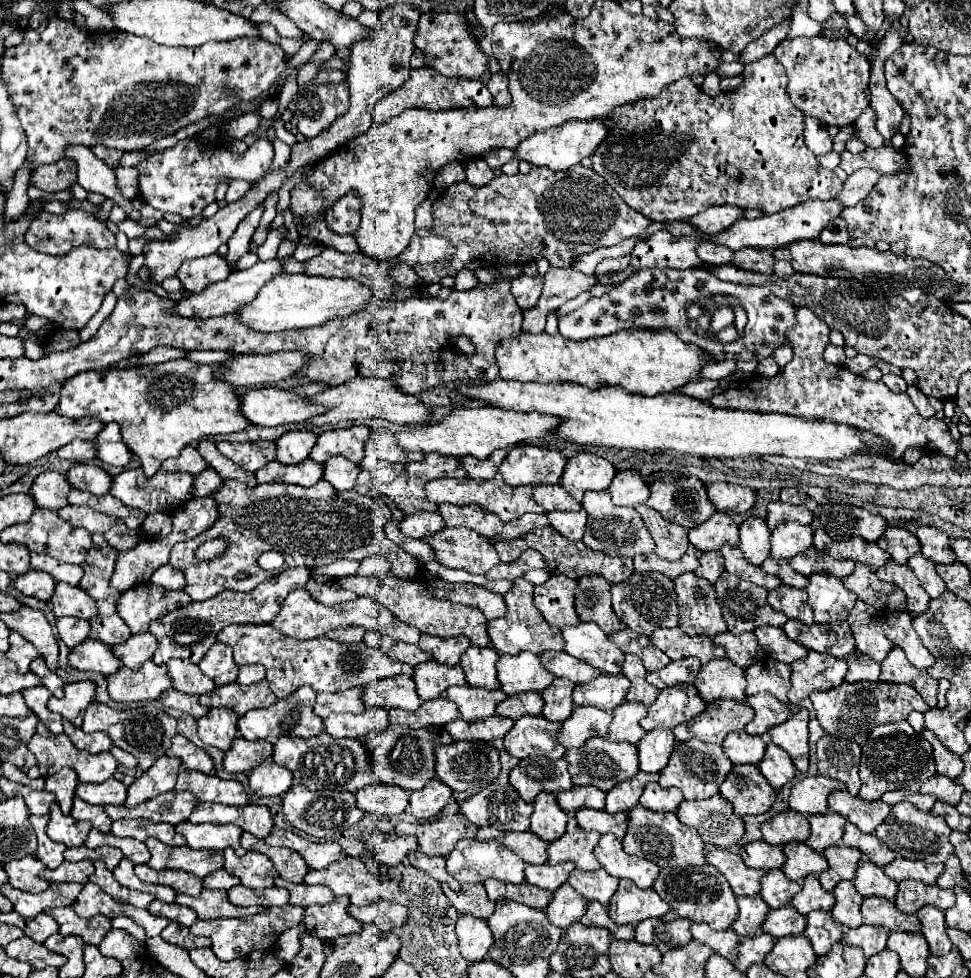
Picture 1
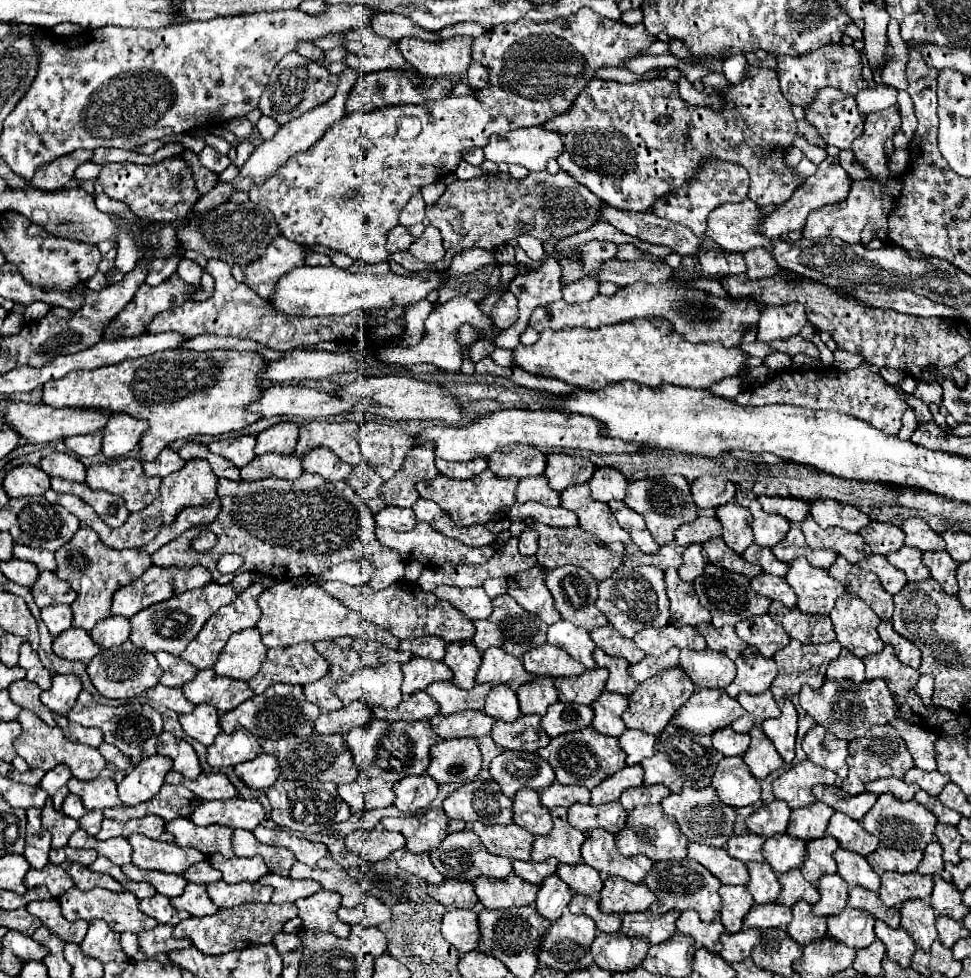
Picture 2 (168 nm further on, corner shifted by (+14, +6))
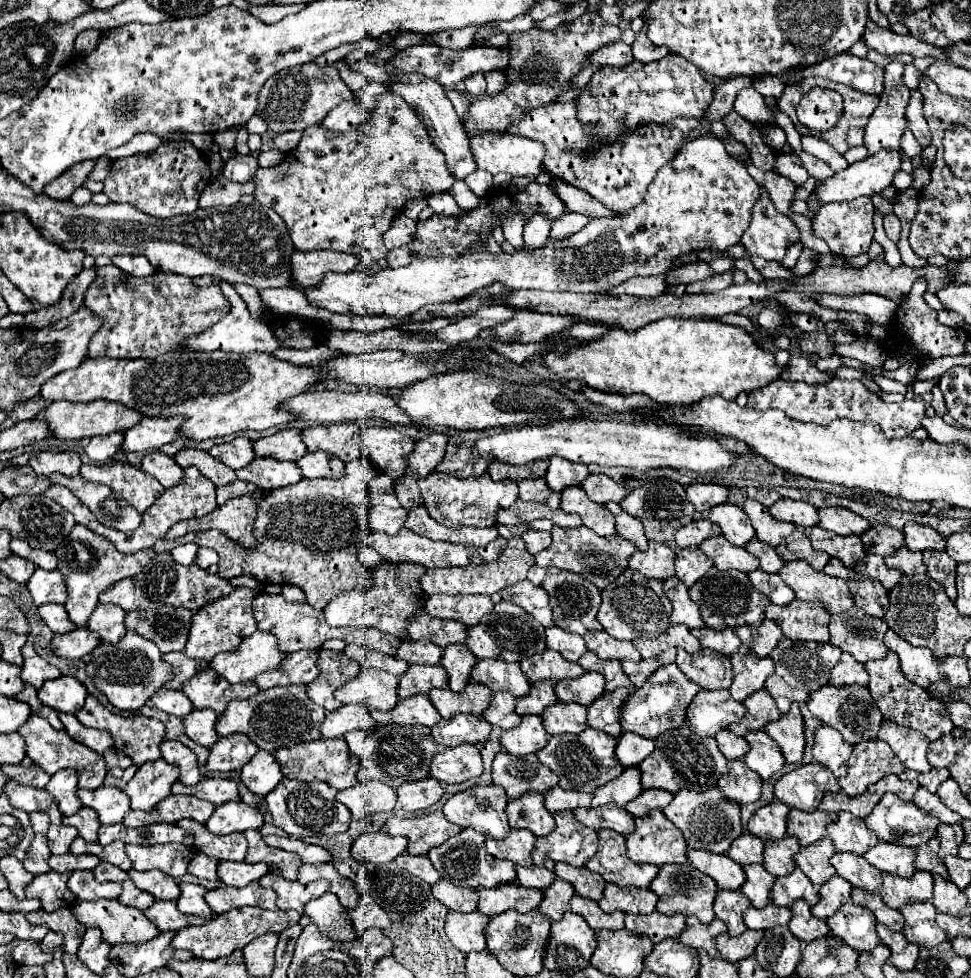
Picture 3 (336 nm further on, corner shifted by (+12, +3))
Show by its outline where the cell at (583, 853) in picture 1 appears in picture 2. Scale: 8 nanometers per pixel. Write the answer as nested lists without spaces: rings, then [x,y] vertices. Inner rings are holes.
[[[553,807],[551,817],[553,817],[553,829],[543,837],[535,837],[531,859],[547,861],[555,857],[559,859],[559,863],[569,863],[569,865],[583,863],[581,845],[587,839],[587,831],[573,829],[567,823],[567,809],[563,807]]]

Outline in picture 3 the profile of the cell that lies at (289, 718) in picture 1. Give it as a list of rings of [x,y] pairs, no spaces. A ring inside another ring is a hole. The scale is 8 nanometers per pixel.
[[[279,686],[269,688],[265,692],[259,692],[251,696],[249,700],[235,700],[227,706],[227,710],[219,716],[215,730],[219,736],[231,736],[235,732],[241,732],[251,738],[259,746],[259,750],[275,752],[279,748],[295,746],[307,740],[319,740],[321,732],[319,726],[325,720],[325,708],[317,706],[313,700],[309,700],[305,686]]]

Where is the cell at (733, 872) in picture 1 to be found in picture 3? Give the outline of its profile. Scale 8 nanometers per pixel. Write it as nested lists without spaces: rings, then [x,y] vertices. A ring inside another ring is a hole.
[[[689,850],[687,858],[699,872],[709,874],[717,882],[717,886],[723,890],[739,890],[745,882],[743,868],[725,854],[713,854],[713,852],[705,852],[705,850]]]

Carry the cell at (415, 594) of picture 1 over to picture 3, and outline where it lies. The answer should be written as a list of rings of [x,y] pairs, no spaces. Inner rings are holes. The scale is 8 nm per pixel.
[[[419,614],[411,618],[411,624],[407,628],[407,636],[411,640],[429,640],[435,642],[437,646],[445,648],[449,644],[465,642],[467,638],[467,628],[461,622],[455,620],[441,620],[441,618],[431,618],[429,614]]]

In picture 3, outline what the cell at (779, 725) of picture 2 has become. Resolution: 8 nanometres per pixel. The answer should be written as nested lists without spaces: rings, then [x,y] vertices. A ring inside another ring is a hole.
[[[799,704],[791,706],[791,710],[785,716],[781,716],[777,722],[767,724],[765,732],[777,742],[787,764],[801,762],[805,748],[805,726]]]

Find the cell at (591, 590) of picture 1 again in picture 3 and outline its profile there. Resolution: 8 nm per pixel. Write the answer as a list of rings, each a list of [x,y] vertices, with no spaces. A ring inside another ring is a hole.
[[[531,568],[527,574],[527,580],[531,580],[533,584],[539,584],[549,594],[553,620],[559,628],[563,628],[567,632],[575,632],[579,636],[601,630],[601,626],[595,618],[597,608],[601,604],[601,592],[597,586],[591,586],[591,582],[587,582],[585,578],[581,578],[577,574],[555,570],[555,568]]]

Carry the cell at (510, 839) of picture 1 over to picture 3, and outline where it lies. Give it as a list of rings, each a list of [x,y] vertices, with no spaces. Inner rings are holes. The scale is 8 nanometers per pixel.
[[[511,830],[507,838],[503,840],[485,840],[487,852],[491,852],[495,858],[511,860],[521,866],[533,866],[531,850],[535,844],[535,836],[529,830]]]

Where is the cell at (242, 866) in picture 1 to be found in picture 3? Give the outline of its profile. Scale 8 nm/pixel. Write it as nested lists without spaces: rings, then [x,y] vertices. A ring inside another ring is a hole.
[[[219,862],[217,876],[223,884],[243,888],[253,880],[259,880],[269,872],[267,864],[247,864],[247,862]]]

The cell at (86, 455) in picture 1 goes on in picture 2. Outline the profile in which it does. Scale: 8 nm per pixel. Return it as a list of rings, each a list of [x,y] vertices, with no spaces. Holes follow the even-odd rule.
[[[89,433],[89,435],[75,435],[67,437],[65,447],[75,453],[77,457],[89,457],[101,451],[101,433]]]

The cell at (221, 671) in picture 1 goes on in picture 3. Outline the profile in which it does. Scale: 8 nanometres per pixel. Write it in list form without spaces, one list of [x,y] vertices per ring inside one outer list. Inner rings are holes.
[[[235,588],[231,594],[201,606],[191,618],[191,630],[189,630],[185,654],[189,658],[201,658],[211,662],[213,656],[217,656],[219,652],[235,650],[243,638],[247,638],[251,632],[257,630],[255,618],[251,614],[251,598],[255,598],[255,590]]]

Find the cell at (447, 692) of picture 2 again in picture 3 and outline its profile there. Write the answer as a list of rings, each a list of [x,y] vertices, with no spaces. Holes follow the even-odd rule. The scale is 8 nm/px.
[[[469,682],[463,692],[451,692],[449,688],[443,688],[443,690],[433,688],[429,692],[433,706],[437,708],[437,712],[443,718],[451,718],[459,712],[481,716],[489,706],[491,696],[493,696],[493,692],[487,690],[487,686],[473,684],[473,682]]]

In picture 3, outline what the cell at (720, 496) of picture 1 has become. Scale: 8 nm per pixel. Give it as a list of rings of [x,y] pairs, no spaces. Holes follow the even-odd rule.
[[[691,484],[687,486],[687,500],[695,506],[697,512],[703,512],[717,504],[725,504],[727,488],[719,484]]]

